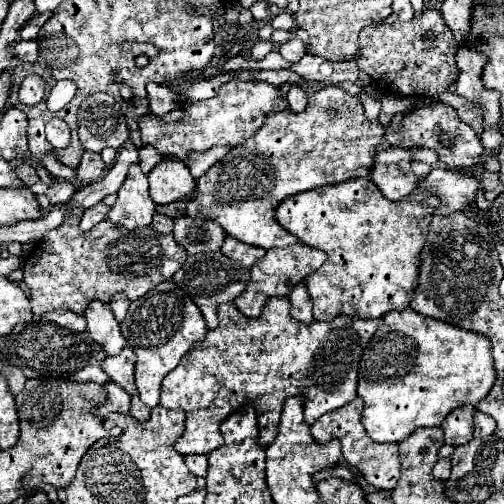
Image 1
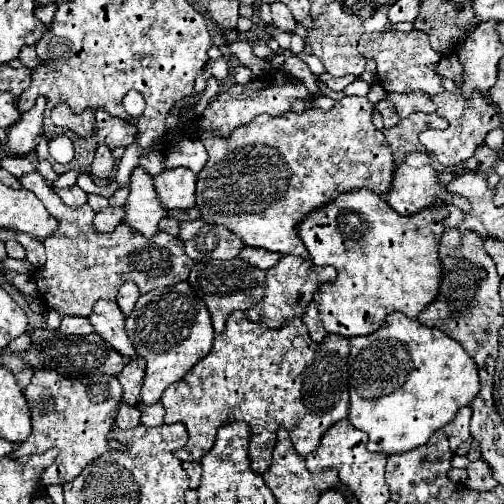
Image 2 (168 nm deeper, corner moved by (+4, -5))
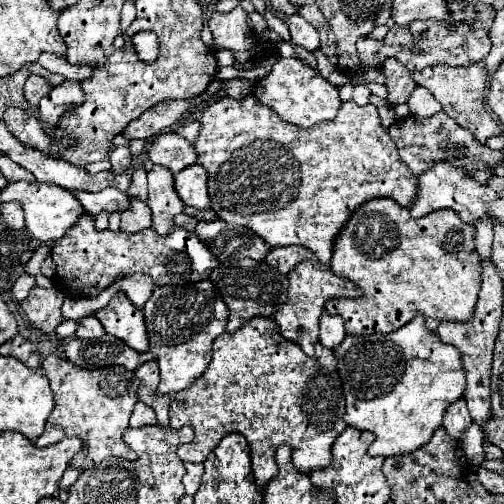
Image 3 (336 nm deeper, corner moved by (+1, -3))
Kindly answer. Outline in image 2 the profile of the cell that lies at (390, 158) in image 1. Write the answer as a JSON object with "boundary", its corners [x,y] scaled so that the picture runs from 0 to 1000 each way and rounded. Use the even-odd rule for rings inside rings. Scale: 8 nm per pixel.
{"boundary":[[[817,302],[806,310],[806,317],[798,325],[786,329],[786,341],[782,341],[782,365],[778,365],[778,377],[766,385],[766,401],[790,421],[790,425],[802,425],[802,429],[817,429],[841,413],[857,413],[857,409],[869,409],[869,401],[877,405],[897,405],[905,413],[913,413],[917,421],[929,421],[937,409],[929,409],[929,397],[925,393],[913,393],[909,385],[893,385],[889,373],[881,365],[873,365],[869,357],[869,341],[857,333],[853,325],[853,313],[849,306],[841,302]]]}

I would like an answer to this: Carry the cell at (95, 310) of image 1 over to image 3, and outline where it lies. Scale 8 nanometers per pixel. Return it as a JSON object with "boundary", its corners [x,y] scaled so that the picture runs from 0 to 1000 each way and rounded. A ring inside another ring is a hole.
{"boundary":[[[232,579],[220,599],[188,619],[212,663],[244,675],[272,698],[292,698],[292,655],[284,643],[284,615],[268,611],[244,579]]]}

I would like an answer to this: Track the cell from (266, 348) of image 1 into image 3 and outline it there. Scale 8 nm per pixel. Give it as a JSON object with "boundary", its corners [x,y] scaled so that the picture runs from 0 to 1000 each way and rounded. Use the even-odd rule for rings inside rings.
{"boundary":[[[506,627],[490,635],[470,659],[438,663],[423,679],[423,714],[411,734],[379,762],[375,770],[351,778],[339,794],[335,825],[343,849],[379,845],[387,853],[387,869],[379,881],[355,885],[351,905],[363,917],[403,917],[411,901],[435,881],[435,873],[454,857],[474,857],[494,873],[498,905],[502,905],[502,940],[514,968],[546,944],[546,893],[558,881],[577,885],[581,893],[581,921],[589,933],[617,937],[625,929],[641,929],[657,917],[657,881],[665,865],[688,849],[685,833],[685,794],[677,750],[669,738],[669,710],[665,698],[641,690],[633,679],[625,683],[625,710],[609,706],[589,679],[565,675],[550,659],[550,643],[538,631]]]}

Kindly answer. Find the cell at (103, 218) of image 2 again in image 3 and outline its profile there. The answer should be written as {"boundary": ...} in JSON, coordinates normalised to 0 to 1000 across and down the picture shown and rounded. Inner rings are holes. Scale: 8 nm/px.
{"boundary":[[[260,397],[260,409],[240,425],[244,460],[276,460],[300,448],[300,417],[280,397]]]}

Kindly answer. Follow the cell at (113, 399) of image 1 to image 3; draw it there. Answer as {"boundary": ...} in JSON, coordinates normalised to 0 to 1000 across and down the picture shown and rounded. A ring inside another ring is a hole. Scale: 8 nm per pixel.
{"boundary":[[[272,798],[272,802],[268,802],[268,813],[264,813],[264,821],[260,821],[260,837],[256,837],[256,845],[260,845],[260,849],[280,849],[280,845],[308,841],[308,837],[312,837],[312,833],[308,833],[304,813],[300,813],[292,802]]]}

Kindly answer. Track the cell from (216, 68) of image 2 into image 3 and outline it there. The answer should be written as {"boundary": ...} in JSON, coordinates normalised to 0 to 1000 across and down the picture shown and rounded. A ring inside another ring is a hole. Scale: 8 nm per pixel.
{"boundary":[[[442,190],[403,222],[399,242],[403,258],[387,282],[387,298],[391,321],[415,345],[419,417],[450,444],[462,444],[470,429],[478,448],[502,456],[534,488],[589,484],[613,492],[633,520],[649,524],[657,516],[661,468],[673,464],[688,429],[696,429],[720,397],[780,393],[788,405],[808,409],[823,393],[823,349],[792,317],[784,282],[756,250],[748,214],[736,202],[720,214],[704,202],[685,202],[661,238],[617,254],[593,254],[554,238],[546,222],[506,206],[498,190]]]}

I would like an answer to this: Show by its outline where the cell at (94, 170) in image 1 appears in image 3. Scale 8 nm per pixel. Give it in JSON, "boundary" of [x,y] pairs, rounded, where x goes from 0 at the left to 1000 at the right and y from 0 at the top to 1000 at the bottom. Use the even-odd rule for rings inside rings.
{"boundary":[[[228,270],[216,302],[216,321],[220,321],[220,341],[248,341],[252,329],[260,325],[260,302],[256,302],[256,278],[244,278],[244,270]]]}

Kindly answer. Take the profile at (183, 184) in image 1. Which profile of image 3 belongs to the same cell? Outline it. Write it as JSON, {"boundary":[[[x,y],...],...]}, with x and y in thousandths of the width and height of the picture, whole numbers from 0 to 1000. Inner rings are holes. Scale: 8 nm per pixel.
{"boundary":[[[383,325],[347,349],[347,377],[367,409],[415,413],[411,341],[399,325]]]}

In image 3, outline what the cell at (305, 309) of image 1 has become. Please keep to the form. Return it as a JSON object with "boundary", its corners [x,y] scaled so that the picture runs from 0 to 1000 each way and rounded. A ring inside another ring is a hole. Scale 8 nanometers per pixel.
{"boundary":[[[641,619],[637,635],[633,635],[633,679],[649,690],[665,690],[681,679],[681,671],[685,671],[681,631]]]}

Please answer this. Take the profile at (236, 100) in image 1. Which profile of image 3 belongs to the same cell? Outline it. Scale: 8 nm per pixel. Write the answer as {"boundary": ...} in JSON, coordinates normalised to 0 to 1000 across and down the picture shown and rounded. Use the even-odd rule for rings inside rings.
{"boundary":[[[554,115],[542,139],[526,155],[506,163],[502,190],[514,206],[538,214],[558,238],[601,254],[657,238],[661,230],[669,230],[669,218],[677,210],[673,179],[589,115]]]}

